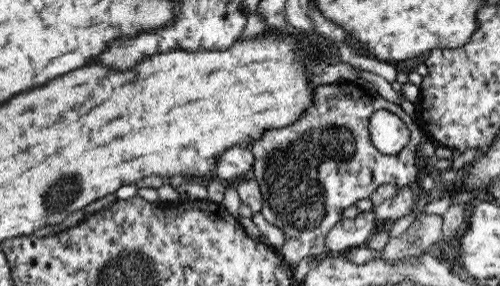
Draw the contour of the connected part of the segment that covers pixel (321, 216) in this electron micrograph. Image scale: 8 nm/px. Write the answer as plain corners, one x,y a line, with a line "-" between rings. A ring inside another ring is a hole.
356,81
350,83
326,84
318,86
316,96
313,97
313,106
306,110
298,122
284,126
284,128
270,128
266,130
258,142
249,146
254,154
254,181
259,184
262,198
262,216
268,222
273,222
285,233
285,243
277,254
284,261
297,265
306,256
321,258
327,254
325,245
326,235
331,228
342,219
342,212
349,206
355,205
358,200
370,198
372,192
382,184
393,184
397,187
408,186
419,176
420,164
416,153
422,136
422,130
417,121
410,117
401,106
397,106
380,95
371,95
363,90
-
376,110
389,110
399,116
410,131
408,144
396,155
382,154
371,141
369,135
370,116
-
362,168
370,170
372,178
368,186
362,186
358,176

